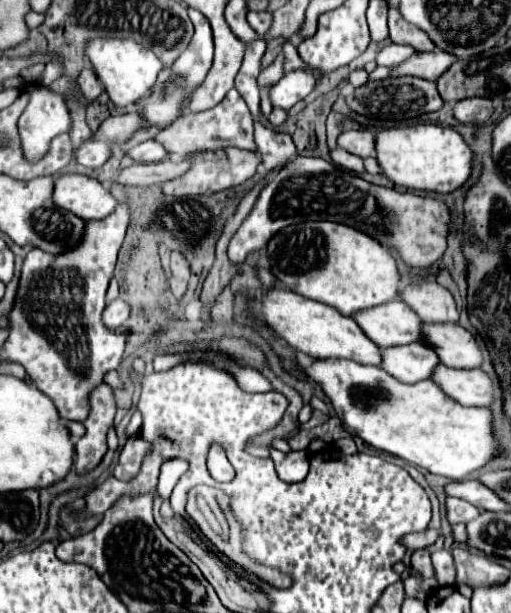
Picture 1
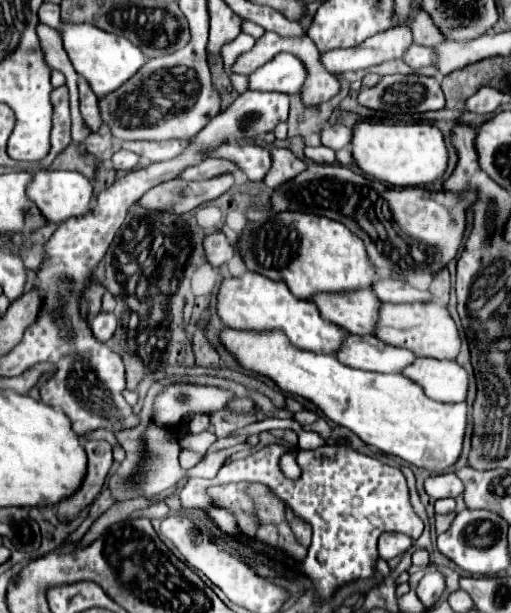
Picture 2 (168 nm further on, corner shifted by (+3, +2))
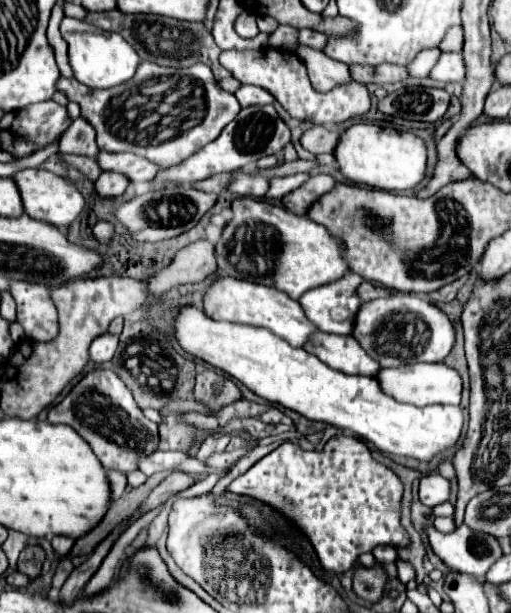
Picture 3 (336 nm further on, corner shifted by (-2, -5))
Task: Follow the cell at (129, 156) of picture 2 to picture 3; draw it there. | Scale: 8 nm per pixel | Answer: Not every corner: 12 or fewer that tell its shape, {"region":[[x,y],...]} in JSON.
{"region":[[101,173],[95,193],[103,199],[121,197],[127,177],[121,173]]}

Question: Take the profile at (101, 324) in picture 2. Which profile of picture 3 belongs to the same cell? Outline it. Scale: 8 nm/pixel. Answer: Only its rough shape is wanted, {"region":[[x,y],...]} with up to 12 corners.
{"region":[[97,337],[89,347],[93,363],[107,363],[117,351],[117,337]]}

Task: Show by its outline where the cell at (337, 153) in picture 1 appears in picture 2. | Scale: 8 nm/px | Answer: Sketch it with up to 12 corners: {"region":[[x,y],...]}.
{"region":[[326,146],[306,148],[306,158],[318,164],[334,164],[336,152]]}

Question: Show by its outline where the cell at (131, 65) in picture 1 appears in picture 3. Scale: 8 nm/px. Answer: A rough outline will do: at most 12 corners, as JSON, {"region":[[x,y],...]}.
{"region":[[65,17],[61,35],[79,83],[107,89],[141,59],[119,33]]}

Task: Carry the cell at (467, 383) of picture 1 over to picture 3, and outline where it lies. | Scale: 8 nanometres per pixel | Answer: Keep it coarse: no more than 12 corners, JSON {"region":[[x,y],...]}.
{"region":[[445,363],[375,375],[383,393],[411,405],[459,405],[461,377]]}

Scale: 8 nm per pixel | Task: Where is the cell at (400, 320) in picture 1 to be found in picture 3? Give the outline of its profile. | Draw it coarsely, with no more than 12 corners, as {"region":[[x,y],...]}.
{"region":[[361,275],[307,291],[299,305],[319,331],[351,335]]}

